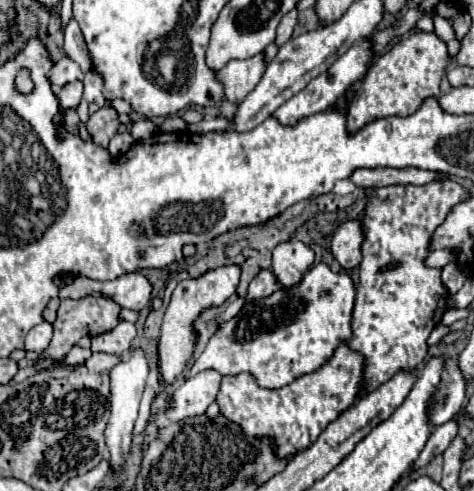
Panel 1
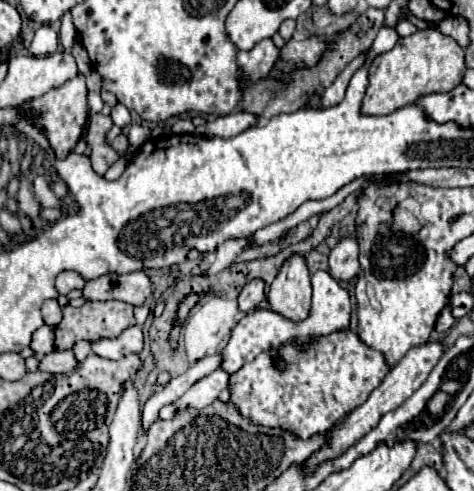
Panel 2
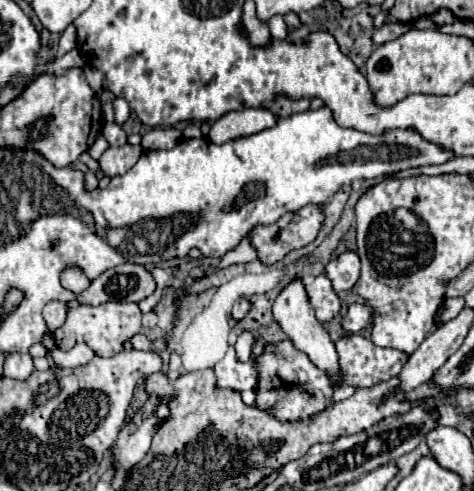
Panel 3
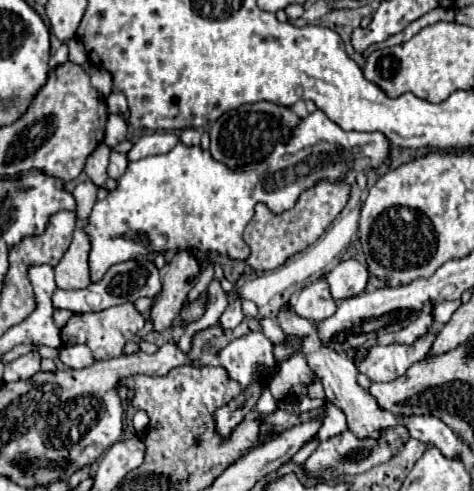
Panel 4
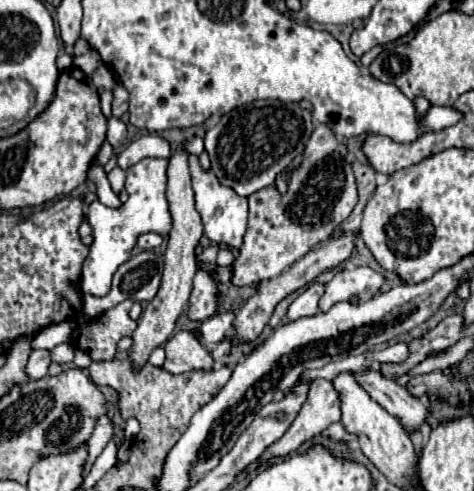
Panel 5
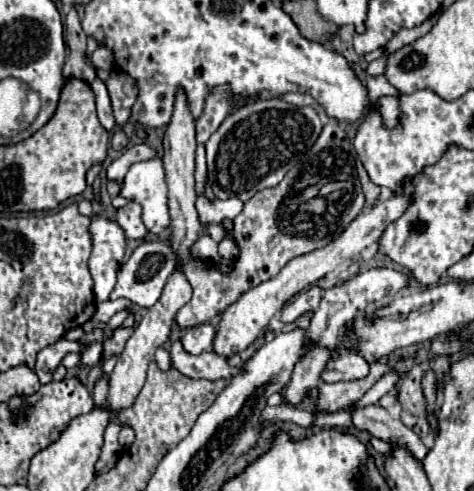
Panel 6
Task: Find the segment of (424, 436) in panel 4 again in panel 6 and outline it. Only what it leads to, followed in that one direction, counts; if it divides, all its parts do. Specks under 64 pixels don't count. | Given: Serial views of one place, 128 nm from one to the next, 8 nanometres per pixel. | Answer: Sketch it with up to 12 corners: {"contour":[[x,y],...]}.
{"contour":[[352,352],[328,360],[322,382],[358,380],[368,362]]}

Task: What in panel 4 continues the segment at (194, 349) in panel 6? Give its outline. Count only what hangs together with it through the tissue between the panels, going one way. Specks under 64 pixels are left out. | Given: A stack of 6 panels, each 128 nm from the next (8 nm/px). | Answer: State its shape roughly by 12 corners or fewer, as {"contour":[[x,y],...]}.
{"contour":[[232,300],[218,324],[224,330],[242,322],[240,300]]}

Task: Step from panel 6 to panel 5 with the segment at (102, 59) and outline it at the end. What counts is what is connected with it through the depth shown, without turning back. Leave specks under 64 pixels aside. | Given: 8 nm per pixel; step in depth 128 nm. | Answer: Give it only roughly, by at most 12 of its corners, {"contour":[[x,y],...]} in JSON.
{"contour":[[96,50],[76,56],[74,66],[86,76],[102,66]]}

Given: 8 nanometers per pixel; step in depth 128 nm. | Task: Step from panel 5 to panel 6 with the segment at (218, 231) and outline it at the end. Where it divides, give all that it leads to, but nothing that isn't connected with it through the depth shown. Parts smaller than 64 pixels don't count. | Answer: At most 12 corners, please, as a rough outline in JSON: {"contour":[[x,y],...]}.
{"contour":[[198,198],[200,222],[220,224],[242,210],[242,202]]}

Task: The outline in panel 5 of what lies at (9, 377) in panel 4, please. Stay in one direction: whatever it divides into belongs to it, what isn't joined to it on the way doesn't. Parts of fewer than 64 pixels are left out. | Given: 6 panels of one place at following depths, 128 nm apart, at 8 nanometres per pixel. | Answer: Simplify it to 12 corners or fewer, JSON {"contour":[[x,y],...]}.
{"contour":[[34,350],[26,364],[30,380],[44,378],[52,362],[50,350]]}

